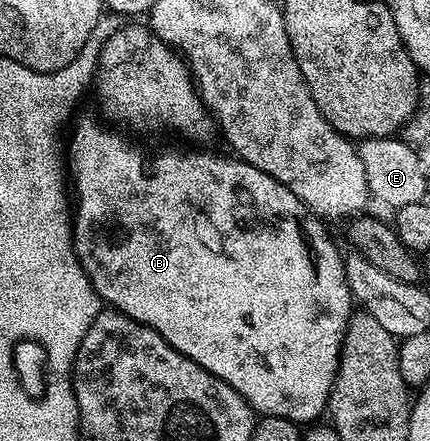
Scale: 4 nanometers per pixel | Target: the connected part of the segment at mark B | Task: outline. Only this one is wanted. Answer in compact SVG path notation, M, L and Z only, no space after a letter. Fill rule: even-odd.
M86 118L83 122L76 123L70 134L68 178L72 183L74 201L74 251L88 280L94 285L95 292L107 307L119 310L124 316L152 328L164 336L164 340L168 340L176 352L188 356L200 364L200 368L227 382L249 404L251 410L259 415L292 420L299 424L317 423L321 419L318 417L321 414L323 417L330 405L332 384L338 371L338 357L342 354L346 324L352 313L346 263L343 255L338 255L329 232L322 227L325 226L323 219L310 213L310 209L292 192L288 192L284 184L272 180L272 176L260 172L260 168L252 168L252 164L243 162L237 156L225 158L222 154L201 154L198 150L166 150L163 154L156 155L151 160L150 167L146 167L145 156L136 147L129 146L120 135L113 134L109 125L106 126Z

